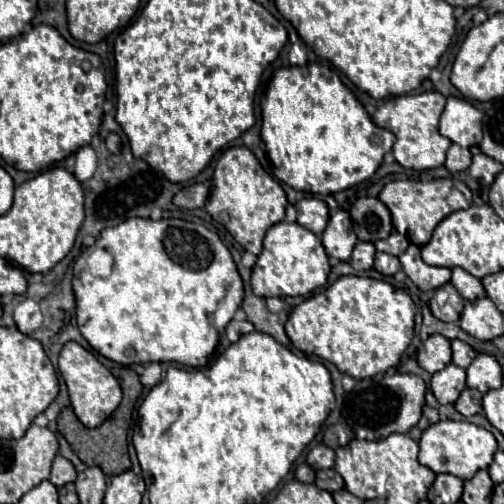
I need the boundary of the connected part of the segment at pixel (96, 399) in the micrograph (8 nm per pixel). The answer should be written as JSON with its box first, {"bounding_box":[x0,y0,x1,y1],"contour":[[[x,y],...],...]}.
{"bounding_box":[60,341,122,427],"contour":[[[70,341],[62,347],[62,351],[60,351],[60,373],[68,385],[68,393],[70,393],[74,413],[86,427],[102,425],[112,415],[112,411],[120,405],[120,399],[122,399],[120,383],[90,351],[86,351],[76,341]]]}

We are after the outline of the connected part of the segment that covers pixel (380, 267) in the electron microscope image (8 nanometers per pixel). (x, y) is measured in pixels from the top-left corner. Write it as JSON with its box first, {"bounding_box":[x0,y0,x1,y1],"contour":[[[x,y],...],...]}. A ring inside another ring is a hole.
{"bounding_box":[374,253,400,275],"contour":[[[376,253],[376,261],[374,261],[374,269],[382,275],[394,275],[396,271],[400,271],[400,261],[394,255],[386,255],[386,253]]]}

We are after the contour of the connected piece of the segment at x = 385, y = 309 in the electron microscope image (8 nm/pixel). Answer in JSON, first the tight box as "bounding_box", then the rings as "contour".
{"bounding_box":[286,277,414,379],"contour":[[[340,277],[328,289],[294,307],[286,321],[292,345],[306,355],[318,355],[354,379],[374,377],[400,363],[414,335],[414,301],[402,289],[370,277]]]}

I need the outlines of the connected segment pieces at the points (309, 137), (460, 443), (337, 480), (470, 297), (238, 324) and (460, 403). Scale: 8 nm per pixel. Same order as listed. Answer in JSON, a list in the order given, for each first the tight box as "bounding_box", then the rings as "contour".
[{"bounding_box":[262,63,394,196],"contour":[[[320,63],[284,67],[274,73],[274,79],[266,91],[266,99],[262,101],[262,139],[274,165],[276,179],[294,187],[296,191],[306,191],[314,196],[334,196],[366,181],[376,173],[384,155],[394,145],[394,133],[376,127],[354,93],[332,69]]]},{"bounding_box":[418,421,498,479],"contour":[[[438,421],[430,425],[420,439],[420,457],[418,461],[430,467],[434,473],[452,473],[460,479],[470,479],[476,471],[488,469],[494,459],[498,443],[490,431],[478,427],[470,421]]]},{"bounding_box":[316,469,344,491],"contour":[[[324,469],[324,471],[318,471],[316,473],[316,485],[324,491],[338,491],[344,487],[344,479],[334,471],[334,469]]]},{"bounding_box":[450,267,486,301],"contour":[[[454,267],[452,269],[452,279],[450,283],[454,283],[456,291],[466,299],[466,301],[474,301],[474,299],[480,299],[480,297],[486,297],[486,291],[480,283],[478,277],[470,275],[468,271],[464,271],[462,267]]]},{"bounding_box":[224,319,254,343],"contour":[[[232,319],[232,321],[228,323],[224,335],[226,335],[226,339],[228,339],[230,343],[236,343],[236,341],[240,339],[240,335],[250,333],[250,331],[254,331],[254,325],[252,325],[250,321],[236,321],[236,319]]]},{"bounding_box":[454,389,482,417],"contour":[[[464,389],[454,405],[464,417],[476,415],[482,411],[482,393],[476,389]]]}]

